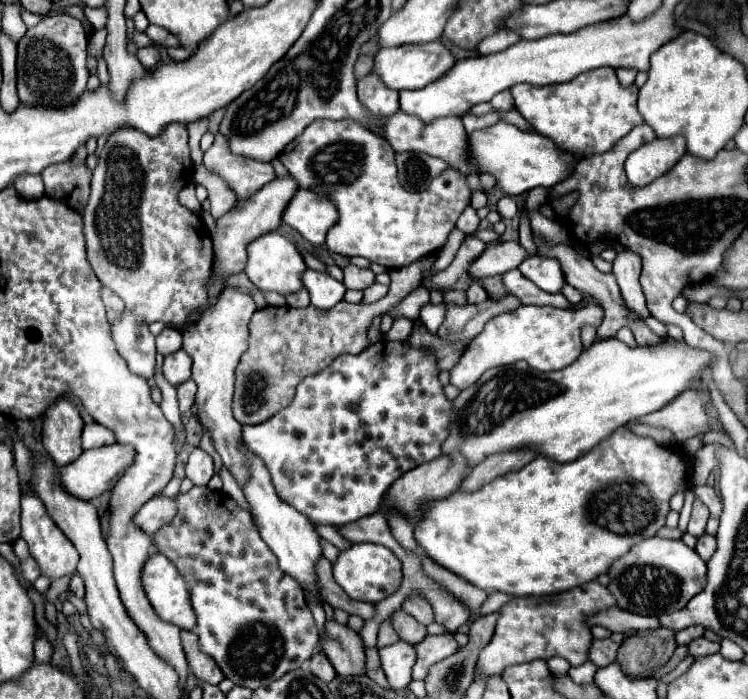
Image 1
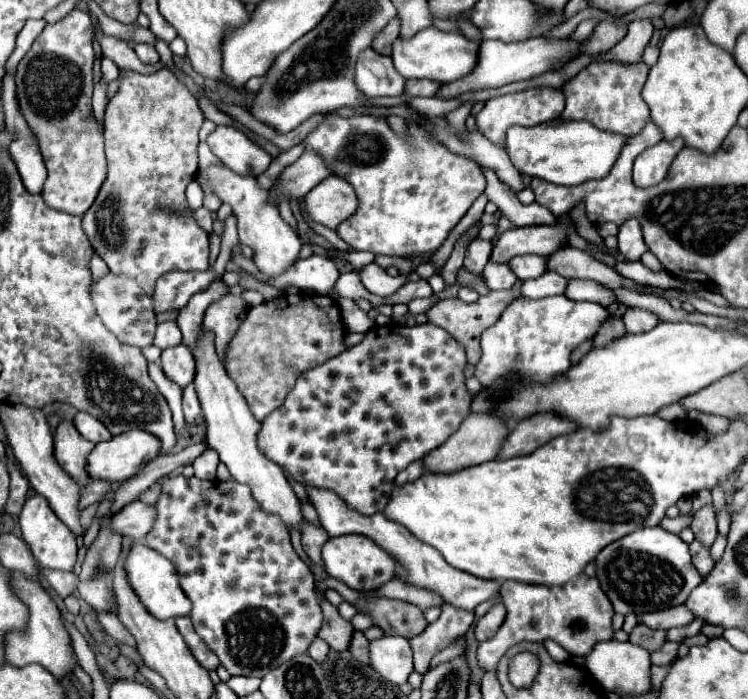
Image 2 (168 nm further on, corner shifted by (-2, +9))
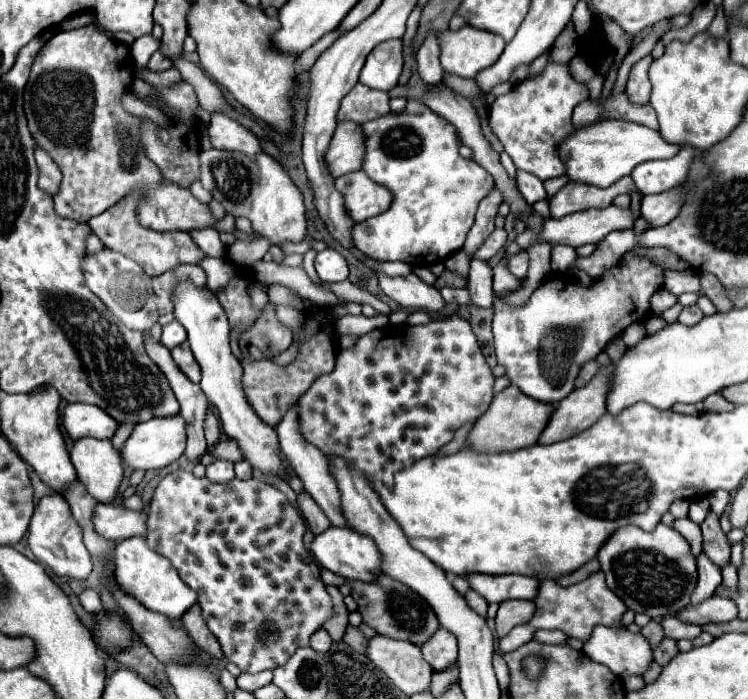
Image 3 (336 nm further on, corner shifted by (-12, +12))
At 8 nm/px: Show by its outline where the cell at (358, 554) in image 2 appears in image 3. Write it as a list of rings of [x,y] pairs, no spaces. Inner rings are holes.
[[[330,526],[328,532],[322,532],[320,536],[314,538],[312,546],[310,546],[314,558],[320,562],[320,566],[324,566],[326,570],[340,574],[348,580],[360,580],[360,582],[372,582],[376,580],[376,576],[382,572],[380,564],[380,550],[376,548],[374,540],[352,530],[352,528],[334,528]]]

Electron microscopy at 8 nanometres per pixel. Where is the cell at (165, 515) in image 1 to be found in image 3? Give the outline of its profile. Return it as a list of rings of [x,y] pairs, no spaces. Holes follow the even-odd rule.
[[[96,504],[94,508],[94,530],[110,540],[124,540],[132,536],[144,536],[146,512],[128,510],[120,504]]]

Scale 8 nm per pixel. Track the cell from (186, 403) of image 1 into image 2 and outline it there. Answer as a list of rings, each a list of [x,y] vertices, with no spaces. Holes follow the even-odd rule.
[[[188,385],[184,387],[184,417],[186,417],[186,423],[188,427],[194,425],[194,421],[202,415],[202,409],[200,409],[200,403],[198,403],[198,395],[194,391],[194,385]]]

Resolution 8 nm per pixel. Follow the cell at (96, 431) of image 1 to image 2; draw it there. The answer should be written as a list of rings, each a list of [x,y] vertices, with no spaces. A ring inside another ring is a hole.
[[[82,411],[74,415],[74,427],[78,429],[78,433],[80,433],[84,439],[88,439],[88,441],[92,441],[92,443],[108,441],[108,439],[112,437],[110,431],[108,431],[98,419],[94,419],[92,415],[82,413]]]

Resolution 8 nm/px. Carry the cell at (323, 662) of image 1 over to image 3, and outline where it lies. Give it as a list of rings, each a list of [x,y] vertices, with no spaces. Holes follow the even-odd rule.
[[[320,628],[320,630],[310,638],[310,646],[312,646],[316,652],[326,654],[326,652],[330,650],[330,646],[332,646],[332,638],[328,636],[328,632],[326,632],[324,628]]]

